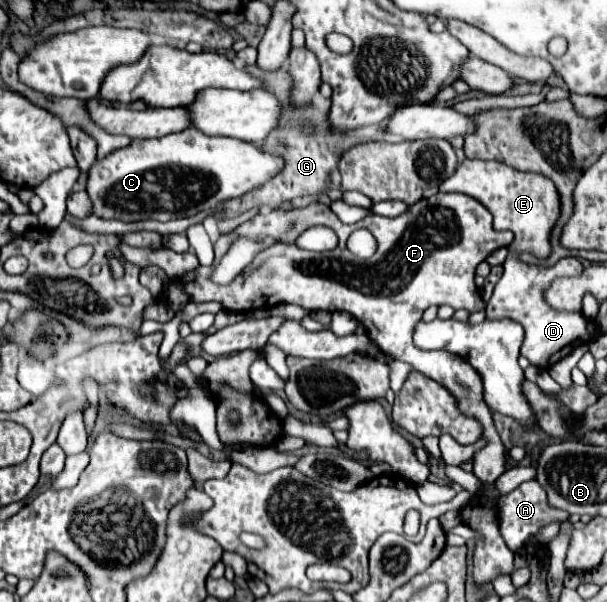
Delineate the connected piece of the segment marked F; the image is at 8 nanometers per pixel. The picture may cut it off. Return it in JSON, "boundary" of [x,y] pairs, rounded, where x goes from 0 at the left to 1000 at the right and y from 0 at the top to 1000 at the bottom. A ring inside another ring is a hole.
{"boundary":[[[718,321],[715,327],[705,331],[692,331],[689,337],[675,341],[672,350],[652,364],[643,360],[629,360],[629,357],[610,357],[583,374],[570,374],[563,370],[540,341],[507,341],[501,347],[484,347],[478,354],[465,354],[465,350],[445,350],[445,354],[425,354],[415,367],[395,374],[389,384],[364,390],[353,405],[353,437],[348,444],[329,440],[323,450],[306,453],[293,470],[303,477],[303,483],[313,490],[316,500],[359,500],[366,503],[372,513],[379,517],[415,517],[415,513],[435,513],[435,510],[451,510],[455,503],[484,503],[484,507],[498,507],[511,517],[530,513],[530,517],[573,517],[577,523],[583,523],[590,530],[593,540],[600,540],[600,547],[606,550],[606,560],[626,576],[629,586],[636,586],[639,593],[652,596],[652,600],[666,600],[672,606],[679,606],[685,616],[699,620],[702,626],[722,633],[728,643],[735,643],[755,666],[758,686],[764,689],[778,689],[781,696],[791,699],[791,706],[797,709],[794,726],[801,729],[801,739],[794,746],[787,746],[778,762],[817,762],[817,782],[820,792],[834,782],[834,743],[824,733],[824,723],[814,709],[811,699],[811,686],[801,676],[797,663],[794,663],[794,633],[784,620],[781,610],[774,610],[771,600],[758,596],[755,590],[745,590],[738,583],[695,583],[679,570],[679,553],[682,553],[682,540],[692,533],[695,520],[702,510],[708,507],[741,507],[748,513],[768,513],[771,520],[781,517],[794,517],[797,513],[797,500],[791,493],[791,483],[781,470],[781,450],[787,444],[787,437],[794,437],[811,417],[834,410],[837,404],[843,404],[847,390],[843,384],[814,384],[811,377],[811,354],[787,337],[784,331],[761,324],[761,321]],[[498,374],[537,374],[544,377],[554,390],[557,390],[557,410],[550,417],[537,417],[537,420],[514,420],[514,417],[498,417],[491,410],[481,407],[481,400],[488,397],[488,384],[498,380]],[[603,377],[623,400],[623,417],[616,420],[616,427],[610,427],[606,434],[583,427],[573,414],[570,414],[570,397],[577,394],[580,384]],[[390,394],[418,394],[418,397],[435,397],[435,394],[451,394],[455,407],[438,410],[435,417],[428,417],[428,424],[422,424],[415,430],[412,440],[402,444],[402,450],[379,470],[379,473],[356,473],[346,467],[346,453],[366,427],[379,414],[381,405]]]}

